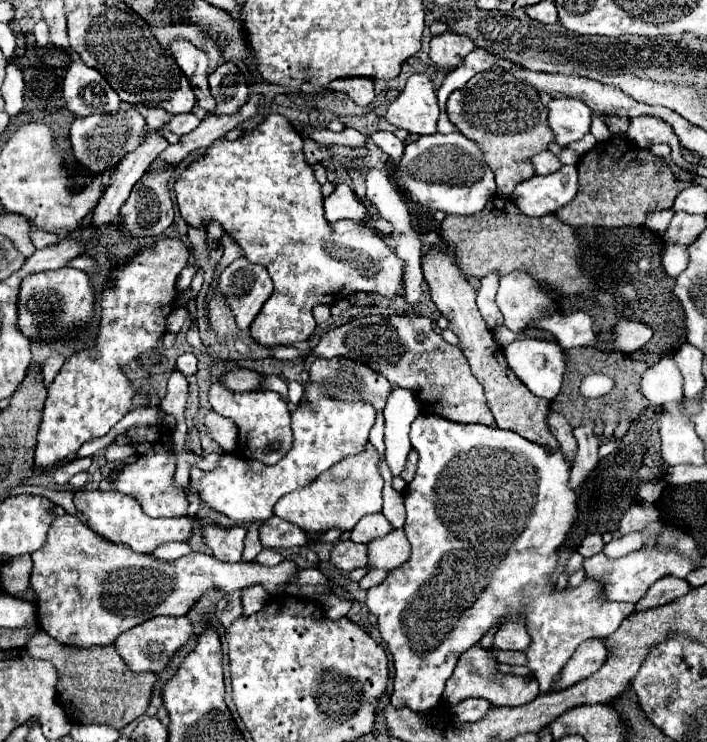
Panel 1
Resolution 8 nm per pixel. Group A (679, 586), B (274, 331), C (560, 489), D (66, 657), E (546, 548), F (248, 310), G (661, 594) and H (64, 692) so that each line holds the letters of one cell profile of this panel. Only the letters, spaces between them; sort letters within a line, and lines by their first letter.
A G
B
C E
D H
F

